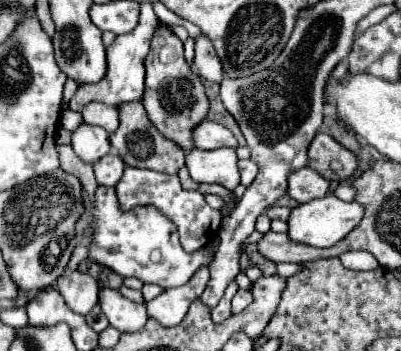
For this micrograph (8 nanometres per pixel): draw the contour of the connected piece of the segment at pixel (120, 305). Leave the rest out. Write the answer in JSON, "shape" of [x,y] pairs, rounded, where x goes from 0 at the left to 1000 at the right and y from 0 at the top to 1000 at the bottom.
{"shape":[[[254,823],[249,829],[249,869],[254,869],[254,886],[269,903],[274,926],[284,937],[294,937],[299,949],[339,949],[369,915],[364,875],[319,858],[314,846],[299,840],[299,829]]]}

